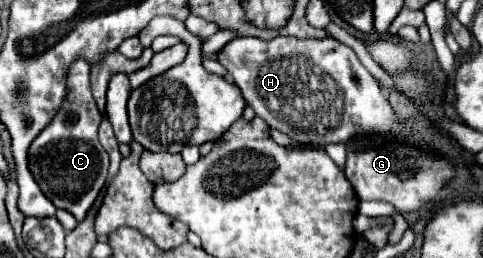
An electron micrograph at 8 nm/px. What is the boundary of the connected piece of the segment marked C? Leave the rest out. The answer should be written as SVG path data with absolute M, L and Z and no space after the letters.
M75 59L67 73L67 95L61 109L51 123L35 137L29 147L29 171L39 183L43 195L51 199L57 209L69 211L77 221L87 217L87 211L95 203L99 191L107 181L109 157L98 139L101 113L89 87L89 63Z

